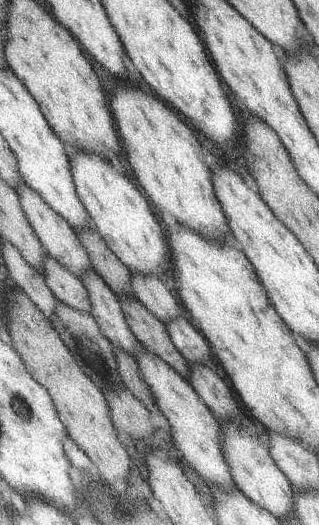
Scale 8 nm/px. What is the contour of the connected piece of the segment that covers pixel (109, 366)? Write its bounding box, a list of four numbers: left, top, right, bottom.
[50,301,125,394]

